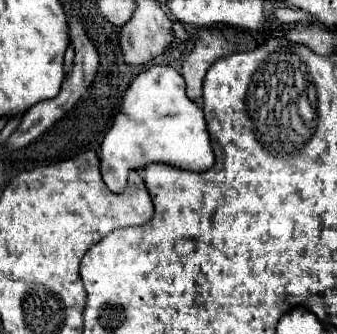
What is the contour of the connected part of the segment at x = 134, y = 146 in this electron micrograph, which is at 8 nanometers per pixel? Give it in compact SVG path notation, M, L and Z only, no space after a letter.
M151 63L141 71L121 97L119 115L101 143L101 177L115 193L123 191L127 173L147 163L165 161L191 171L207 171L215 161L203 109L185 93L179 71L165 63Z

